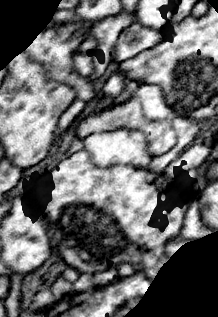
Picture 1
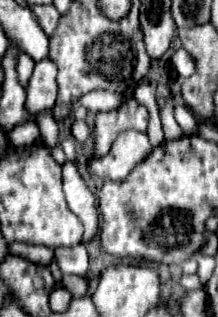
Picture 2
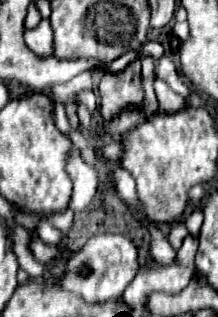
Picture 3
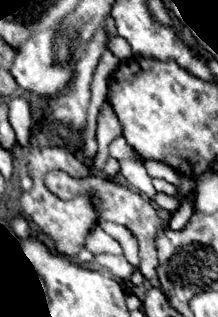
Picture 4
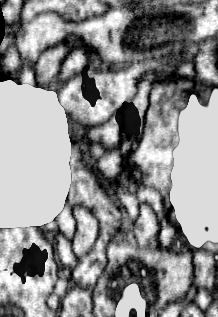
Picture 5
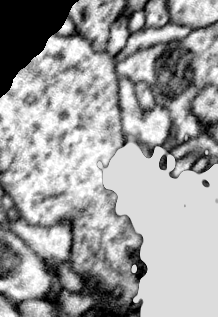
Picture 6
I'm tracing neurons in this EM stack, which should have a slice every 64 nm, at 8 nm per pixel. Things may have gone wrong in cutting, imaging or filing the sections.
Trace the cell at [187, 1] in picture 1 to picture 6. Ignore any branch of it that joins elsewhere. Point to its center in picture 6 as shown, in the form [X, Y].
[157, 11]

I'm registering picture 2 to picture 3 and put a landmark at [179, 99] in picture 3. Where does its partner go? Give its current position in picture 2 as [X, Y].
[181, 129]

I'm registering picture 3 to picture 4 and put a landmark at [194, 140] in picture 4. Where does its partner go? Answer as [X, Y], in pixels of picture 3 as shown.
[30, 123]

